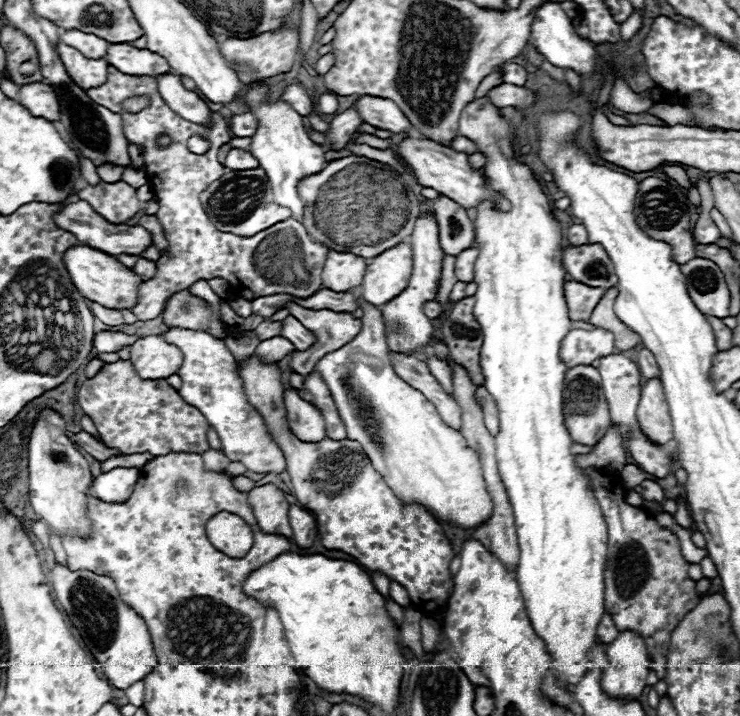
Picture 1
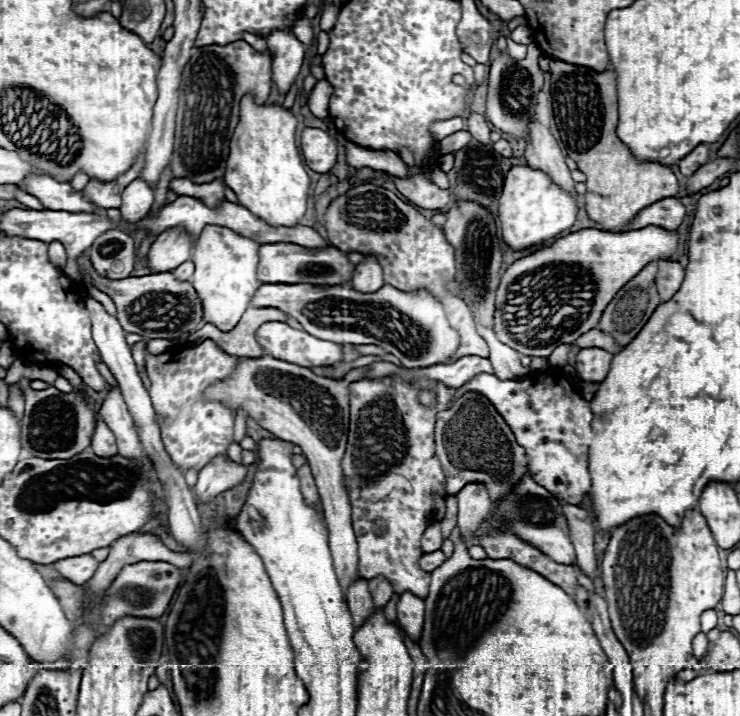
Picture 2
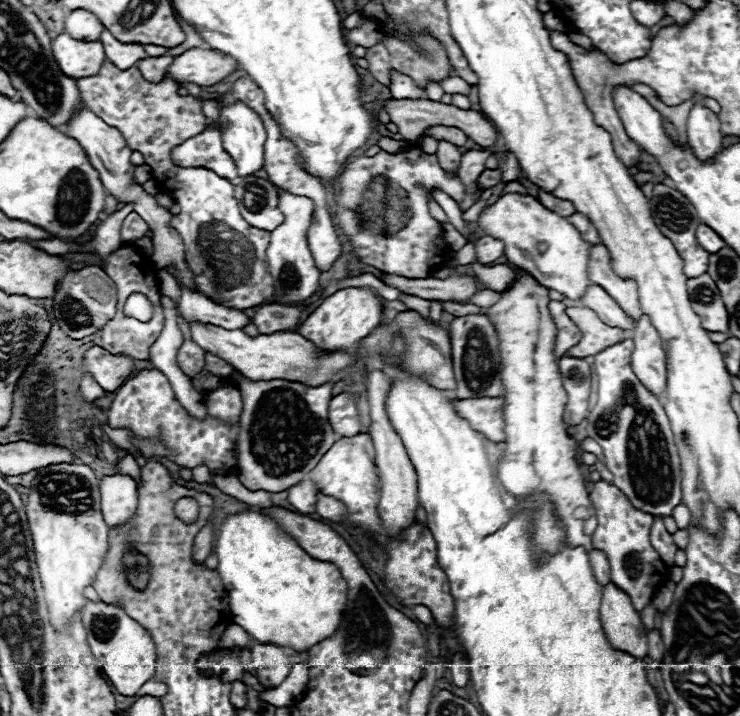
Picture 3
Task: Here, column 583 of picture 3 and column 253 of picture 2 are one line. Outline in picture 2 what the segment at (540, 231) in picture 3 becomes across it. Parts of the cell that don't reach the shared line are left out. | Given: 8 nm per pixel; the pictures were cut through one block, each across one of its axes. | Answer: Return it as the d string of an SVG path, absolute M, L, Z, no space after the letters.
M218 224L204 226L192 248L192 262L196 264L192 284L196 286L204 306L204 322L212 322L220 330L232 330L232 326L236 326L252 296L262 286L256 276L258 248L260 244L256 240L242 236L230 228Z

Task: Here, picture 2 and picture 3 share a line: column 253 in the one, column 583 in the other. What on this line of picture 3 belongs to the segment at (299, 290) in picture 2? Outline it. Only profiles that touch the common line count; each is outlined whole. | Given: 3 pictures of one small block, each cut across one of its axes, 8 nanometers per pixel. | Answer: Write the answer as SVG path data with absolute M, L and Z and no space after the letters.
M590 286L584 294L582 306L588 306L590 310L596 310L596 314L606 322L608 326L620 326L622 330L634 330L634 320L624 314L624 310L618 306L618 302L600 286Z

